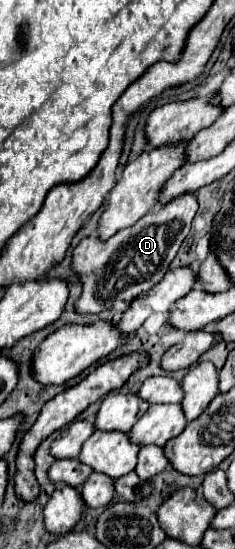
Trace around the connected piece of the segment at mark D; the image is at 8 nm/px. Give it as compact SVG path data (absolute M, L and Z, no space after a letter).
M184 195L184 197L174 199L174 203L168 203L168 205L162 205L158 209L150 211L148 215L138 219L138 223L118 231L108 241L100 241L98 237L82 239L80 245L72 251L72 263L70 263L72 271L78 275L78 279L82 283L82 293L80 293L78 301L74 303L74 311L80 313L80 315L102 313L102 311L112 309L114 301L132 301L132 299L140 297L142 293L150 291L154 287L154 283L160 283L162 277L168 273L170 263L174 261L184 237L188 235L190 223L192 223L196 211L198 211L196 197L194 195Z

